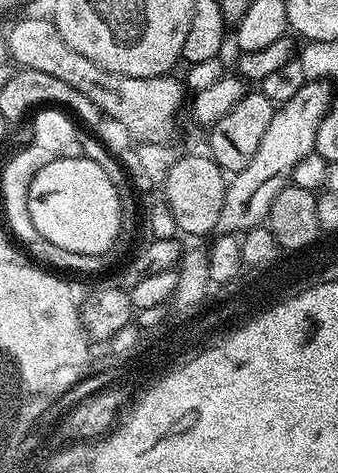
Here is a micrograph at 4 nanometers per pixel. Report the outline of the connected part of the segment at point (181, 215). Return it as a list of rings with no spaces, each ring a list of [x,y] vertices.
[[[184,155],[166,172],[163,182],[163,190],[165,189],[163,205],[170,209],[182,234],[194,233],[195,236],[201,237],[204,233],[212,234],[214,232],[212,229],[216,230],[220,226],[226,188],[226,174],[213,162],[212,157]]]

